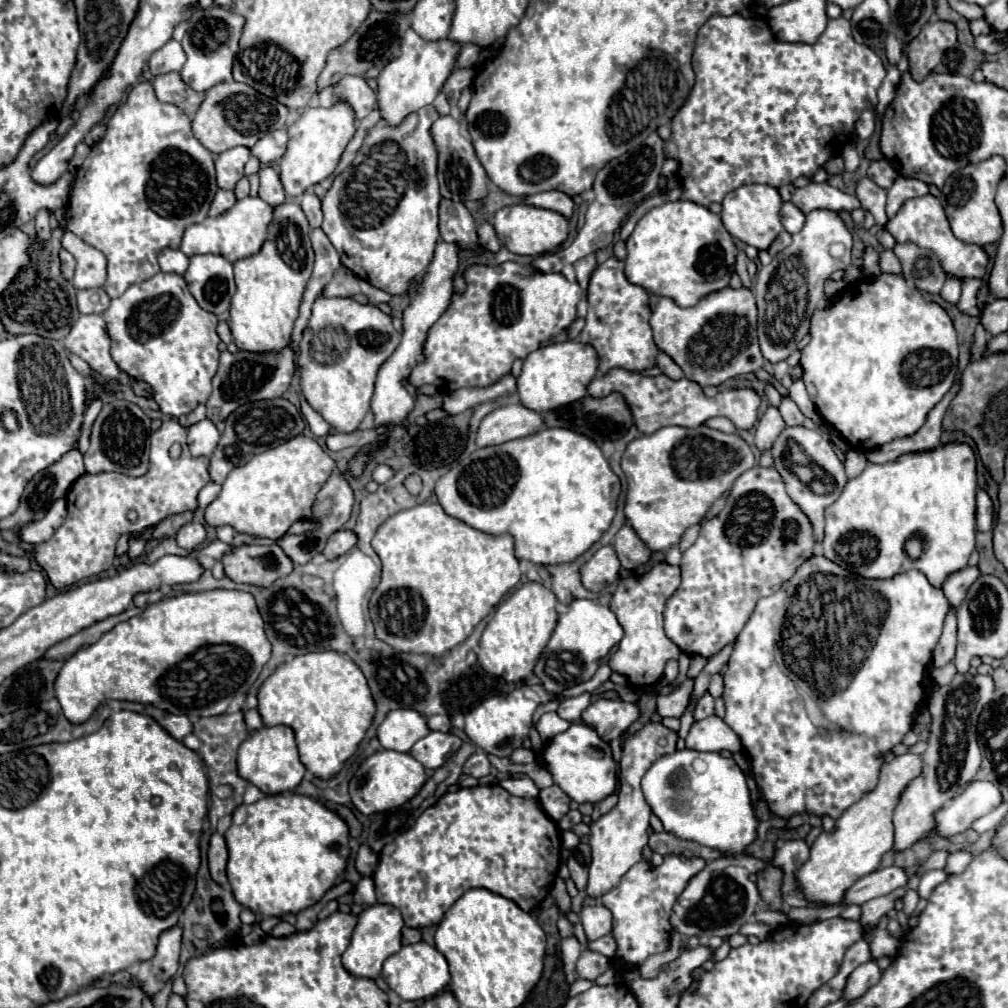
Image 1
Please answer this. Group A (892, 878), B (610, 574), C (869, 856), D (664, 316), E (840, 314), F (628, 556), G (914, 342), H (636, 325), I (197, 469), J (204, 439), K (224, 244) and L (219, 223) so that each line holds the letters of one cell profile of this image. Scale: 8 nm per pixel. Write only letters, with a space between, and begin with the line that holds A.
A
B
C
D
E G
F
H
I
J
K L

